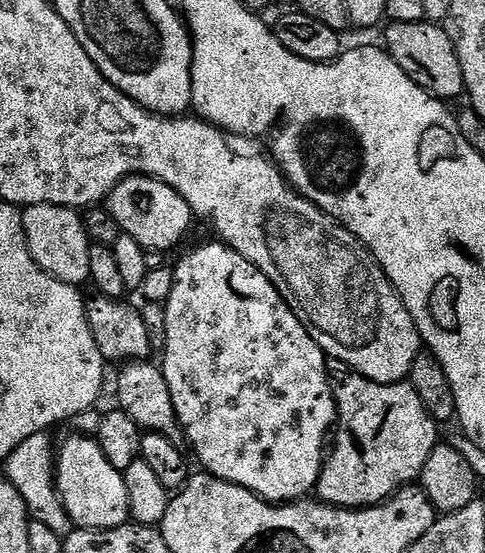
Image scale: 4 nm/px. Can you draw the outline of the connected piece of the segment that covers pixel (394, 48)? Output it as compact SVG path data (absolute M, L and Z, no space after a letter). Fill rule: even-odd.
M429 21L415 24L389 22L384 30L384 49L395 60L395 64L407 72L409 79L419 84L419 88L442 100L460 99L464 95L463 68L459 64L459 56L455 56L455 44L451 44L451 36L444 25Z

